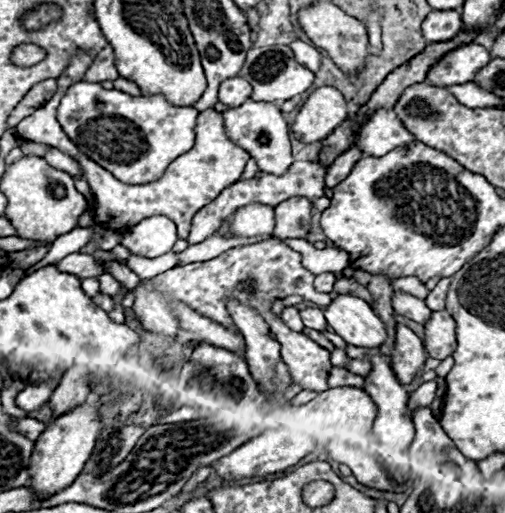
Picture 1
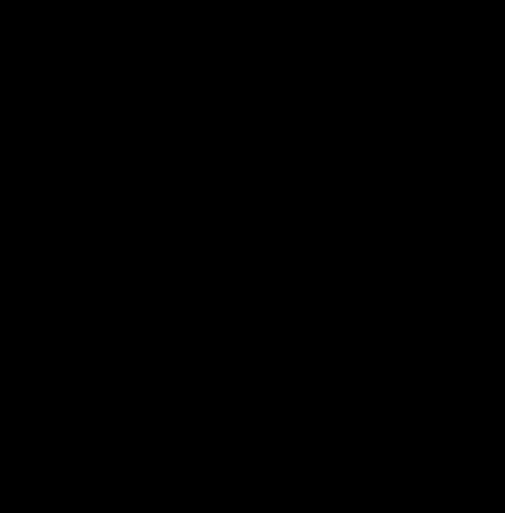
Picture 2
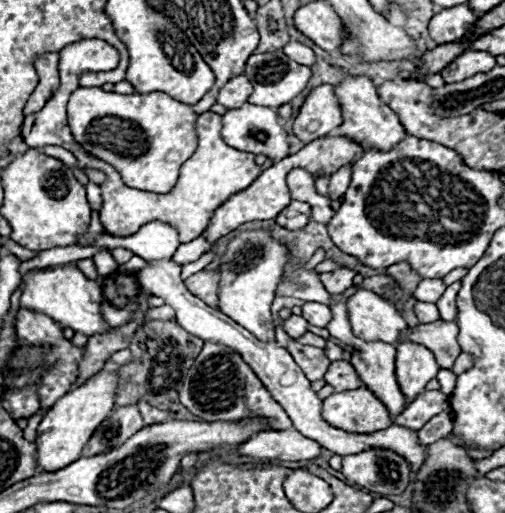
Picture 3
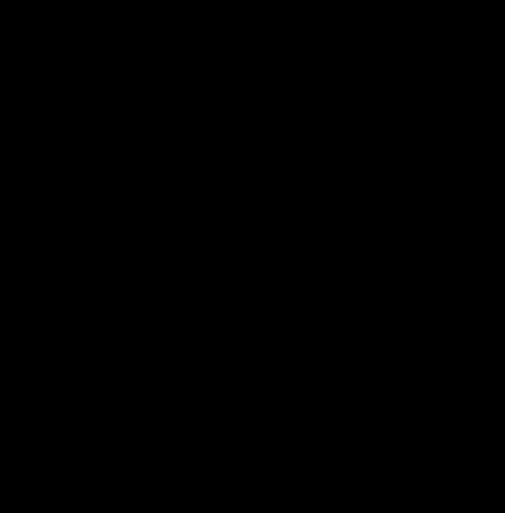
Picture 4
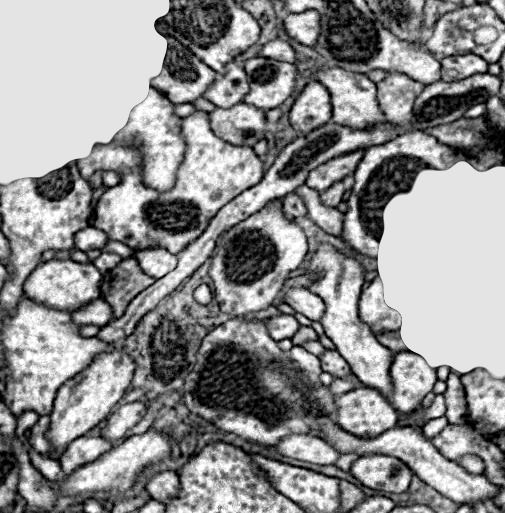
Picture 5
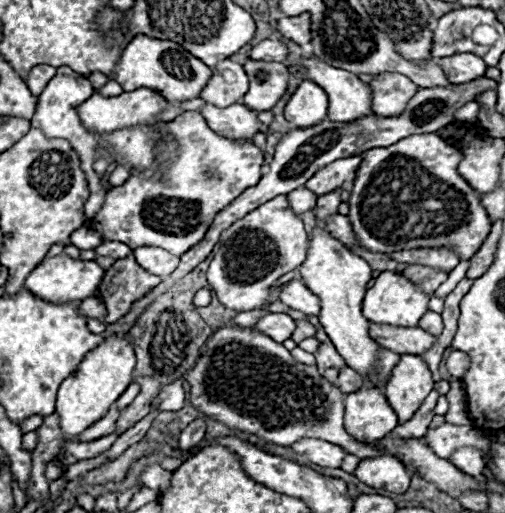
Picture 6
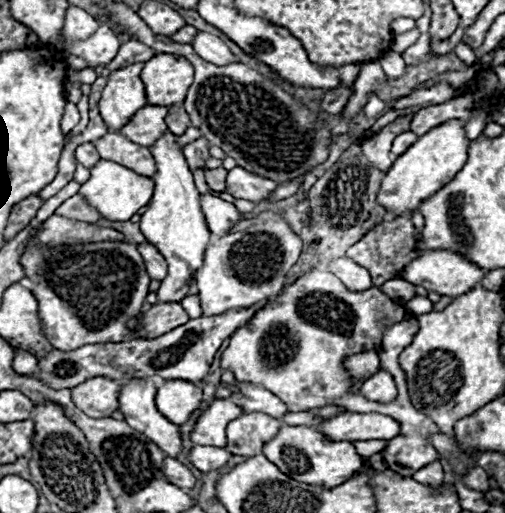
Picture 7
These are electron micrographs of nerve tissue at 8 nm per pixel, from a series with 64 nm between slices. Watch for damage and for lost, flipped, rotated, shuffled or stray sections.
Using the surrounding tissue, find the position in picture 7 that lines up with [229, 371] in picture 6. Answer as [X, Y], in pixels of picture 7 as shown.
[296, 148]

